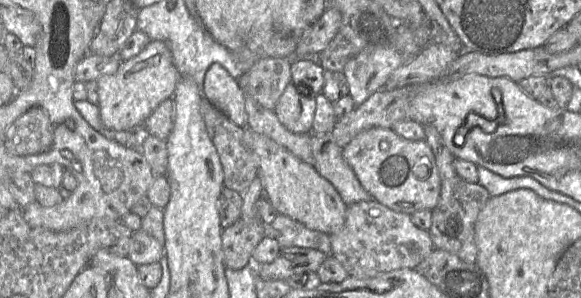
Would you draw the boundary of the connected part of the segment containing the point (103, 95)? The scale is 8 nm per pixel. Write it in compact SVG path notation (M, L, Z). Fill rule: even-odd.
M151 41L139 54L123 62L115 74L102 75L96 80L98 84L97 106L102 123L115 131L138 130L162 101L172 98L181 76L173 63L169 46L164 41Z

